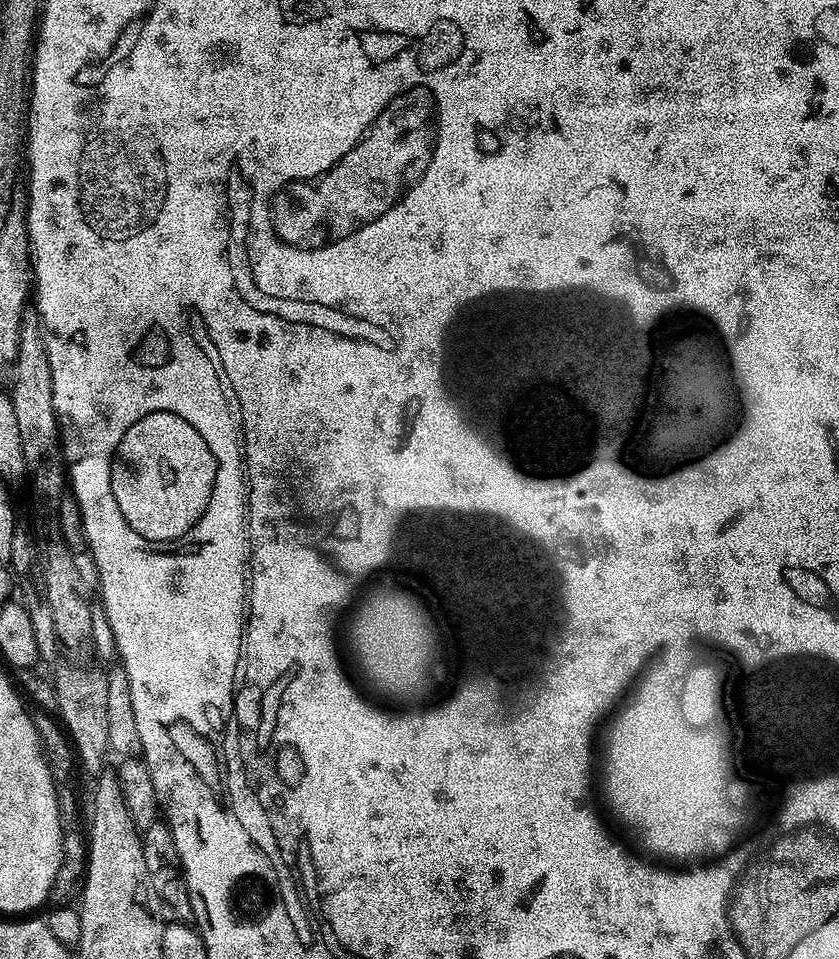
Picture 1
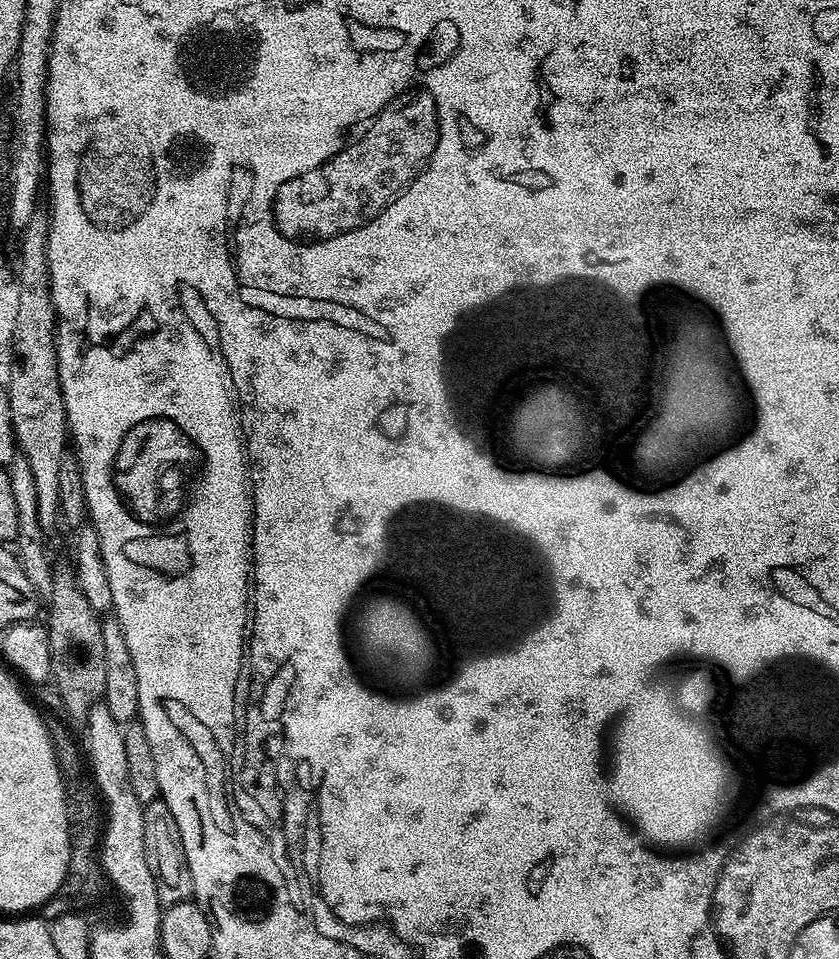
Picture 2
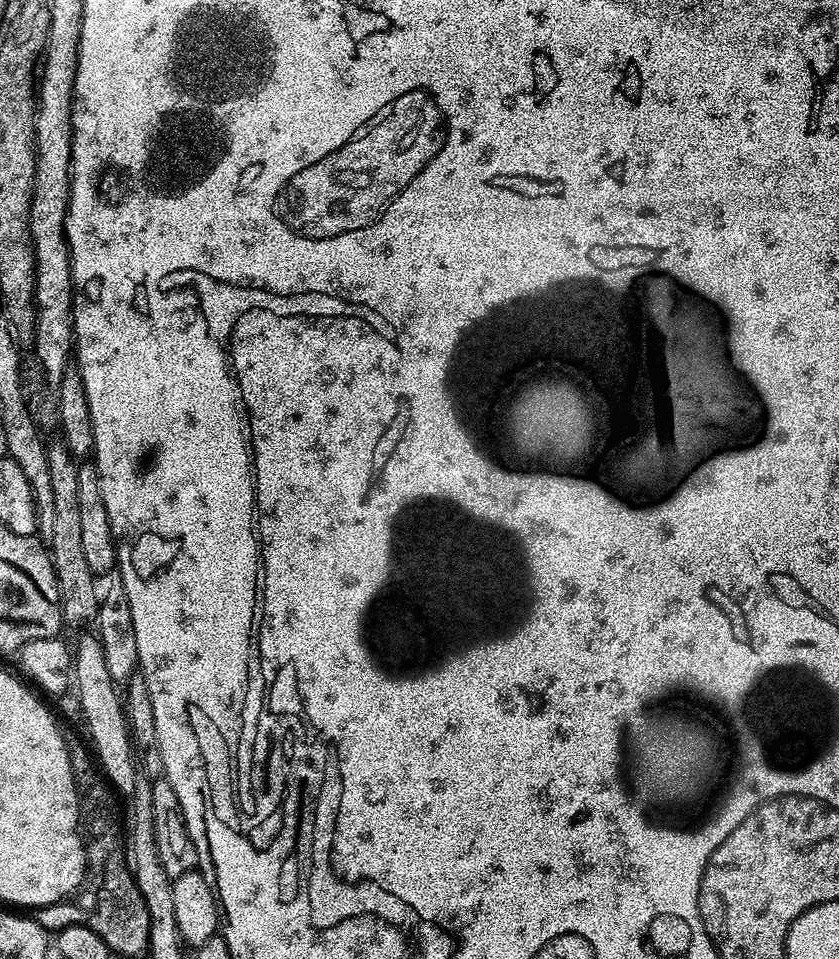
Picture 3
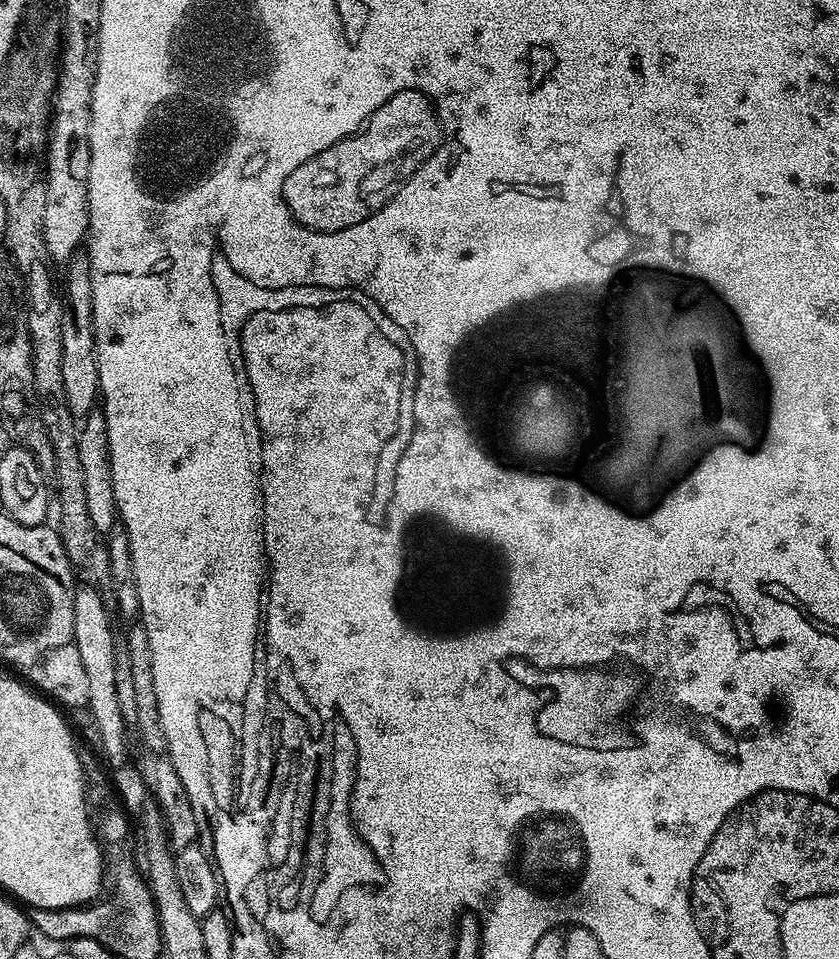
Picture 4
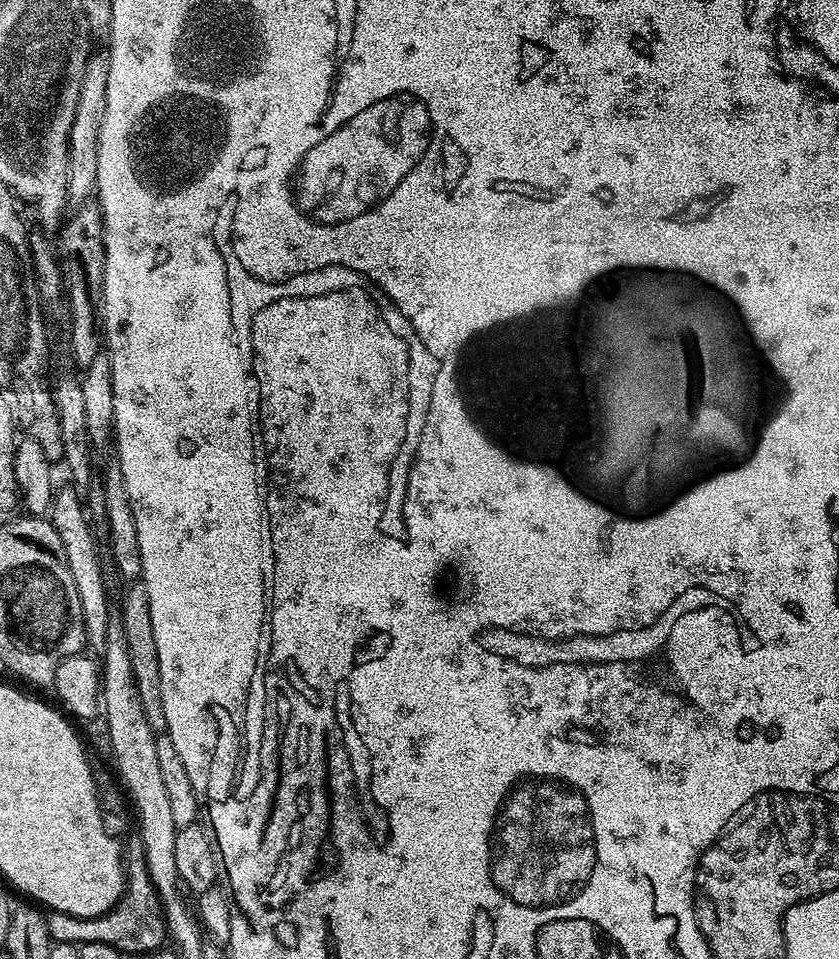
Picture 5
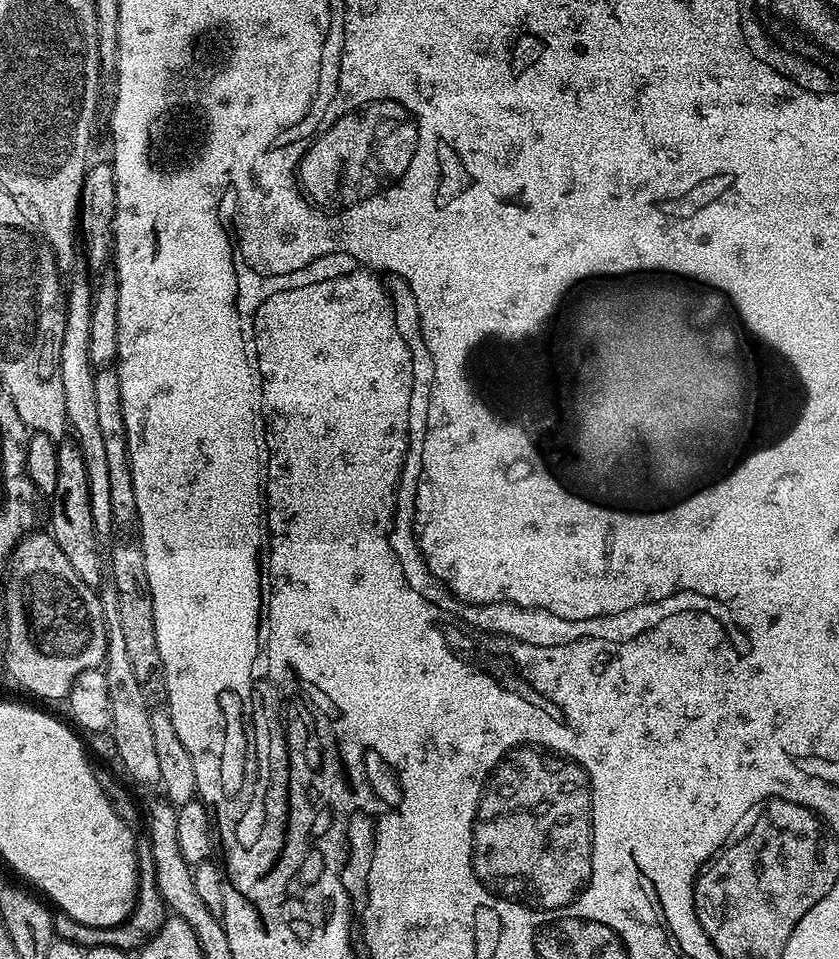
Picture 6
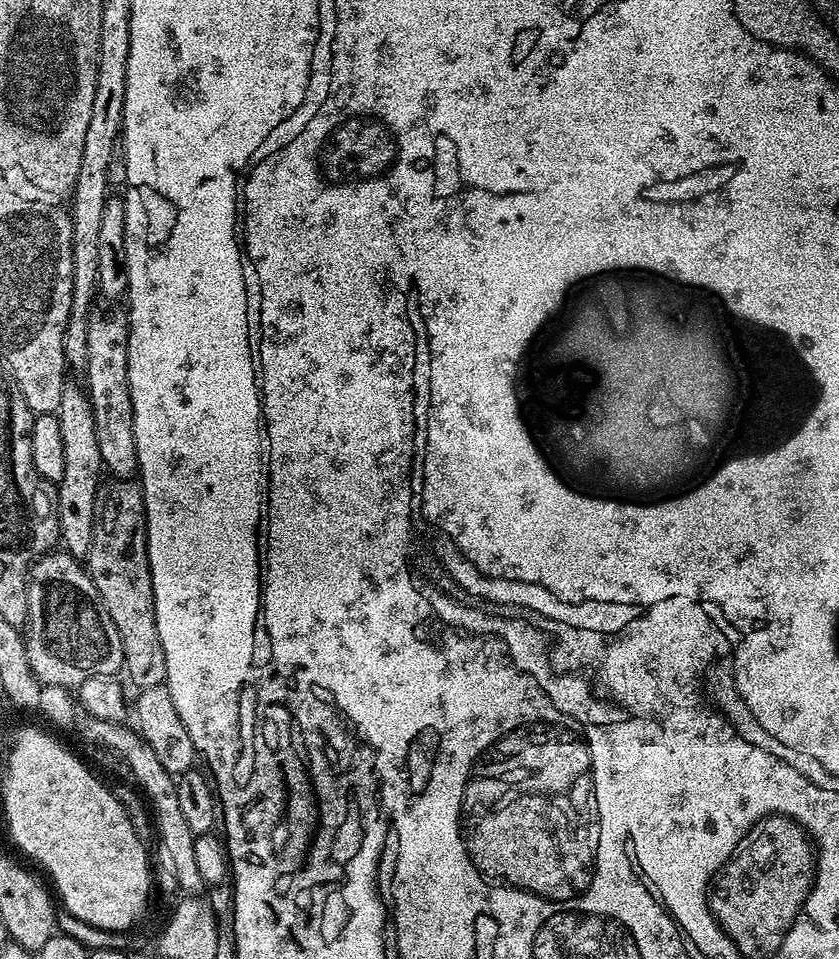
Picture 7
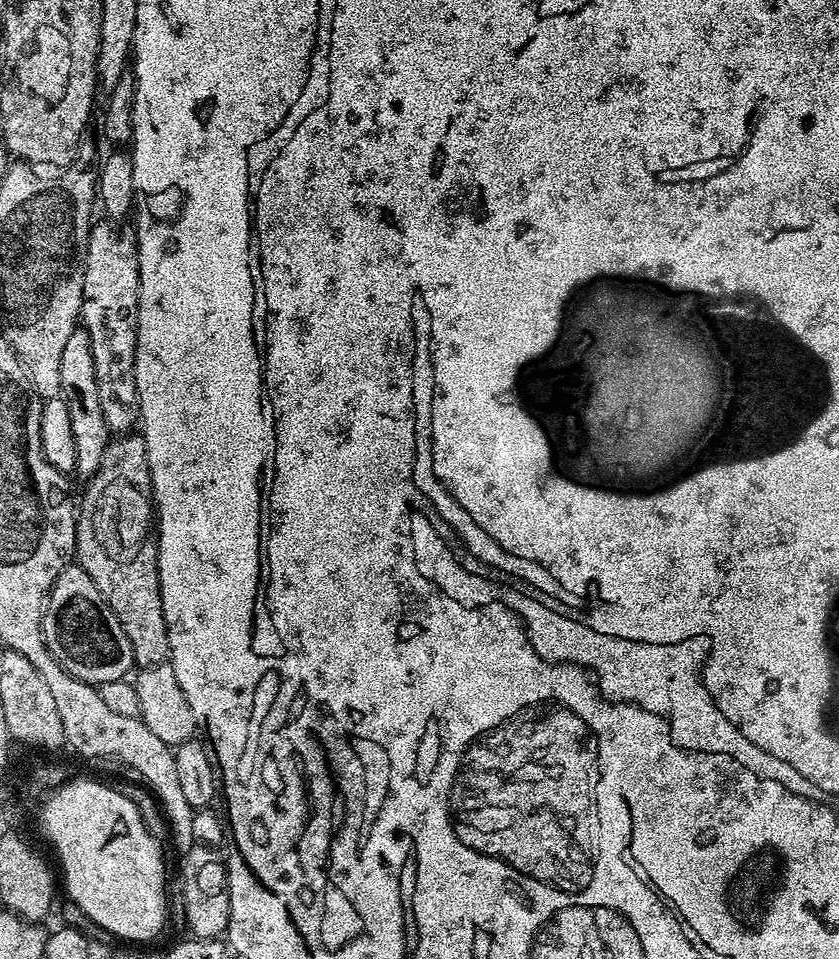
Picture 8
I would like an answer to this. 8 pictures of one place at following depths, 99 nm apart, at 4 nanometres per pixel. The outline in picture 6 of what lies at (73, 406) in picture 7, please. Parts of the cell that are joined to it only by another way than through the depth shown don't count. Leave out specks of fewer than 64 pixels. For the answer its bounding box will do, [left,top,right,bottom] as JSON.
[50,442,106,589]

